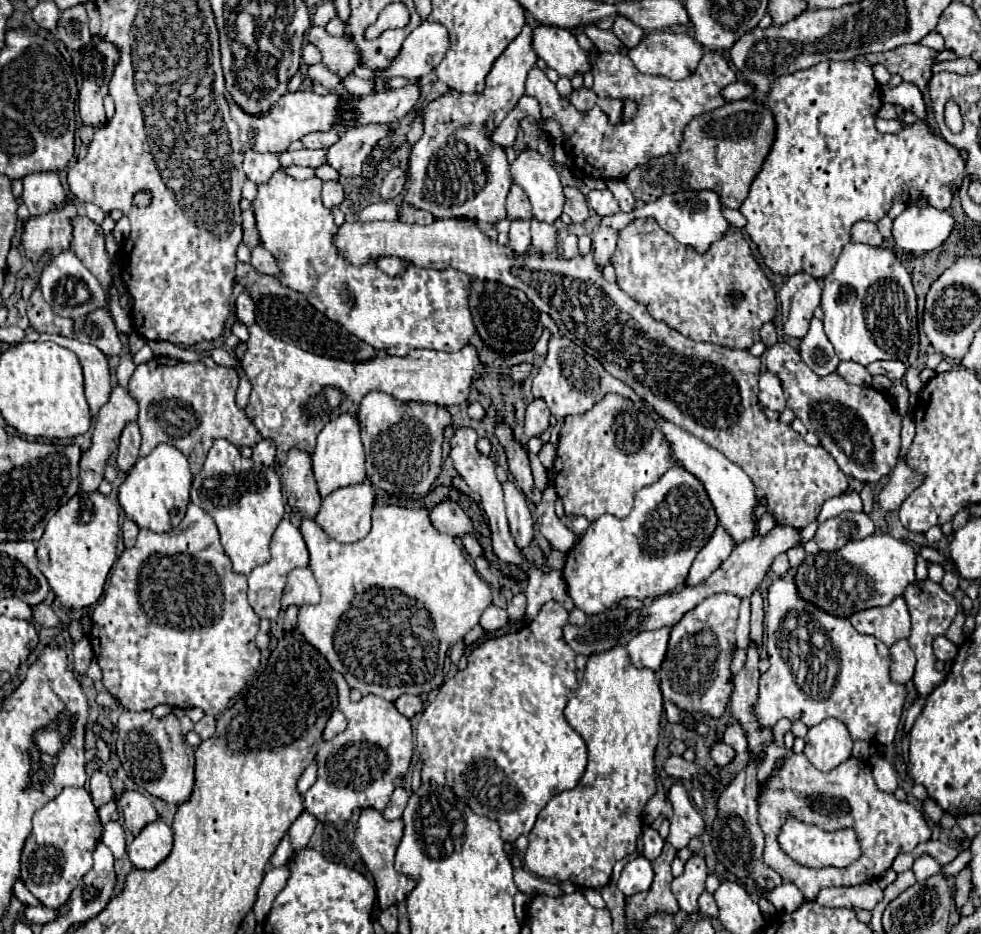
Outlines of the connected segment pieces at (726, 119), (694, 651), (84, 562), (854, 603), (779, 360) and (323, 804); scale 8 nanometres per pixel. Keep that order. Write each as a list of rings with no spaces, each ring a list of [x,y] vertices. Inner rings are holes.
[[[752,100],[728,102],[712,112],[692,118],[684,128],[680,150],[676,154],[666,154],[666,156],[648,160],[646,164],[634,168],[624,178],[624,182],[630,188],[630,192],[634,194],[634,198],[644,204],[654,202],[664,194],[674,194],[674,192],[682,192],[682,190],[712,190],[720,196],[724,206],[740,208],[748,196],[752,180],[756,178],[756,174],[762,168],[762,162],[772,146],[772,140],[774,140],[774,118],[764,104],[756,104]]]
[[[734,594],[708,596],[672,628],[666,660],[658,672],[660,690],[666,700],[672,700],[676,706],[692,714],[700,712],[712,718],[722,716],[732,694],[728,664],[734,652],[738,608],[740,598]]]
[[[78,492],[46,524],[36,550],[38,568],[66,608],[80,610],[100,600],[108,572],[118,558],[118,514],[118,506],[108,496],[100,492]]]
[[[872,534],[860,542],[846,544],[836,552],[806,556],[796,570],[794,582],[802,600],[812,602],[830,616],[850,618],[854,612],[888,606],[896,596],[902,596],[906,586],[916,580],[914,566],[916,550],[910,544],[894,540],[888,534]]]
[[[778,342],[772,348],[766,350],[766,366],[772,374],[776,374],[782,382],[784,388],[784,396],[788,400],[788,408],[792,408],[792,412],[808,426],[808,430],[812,430],[820,444],[832,454],[832,458],[836,460],[836,464],[840,466],[840,470],[846,476],[854,476],[860,482],[880,482],[886,474],[892,472],[892,468],[898,462],[898,452],[900,452],[900,430],[902,430],[902,416],[896,412],[896,408],[892,406],[890,398],[876,390],[876,388],[864,388],[864,386],[852,386],[844,380],[840,380],[840,376],[834,372],[826,378],[816,376],[800,358],[798,350],[794,350],[792,346],[788,346],[786,342]],[[824,404],[828,404],[828,408],[836,408],[840,416],[834,416],[834,412],[824,414],[820,420],[816,418],[816,408],[822,408]]]
[[[334,672],[338,686],[340,712],[348,720],[348,728],[332,740],[320,740],[316,752],[318,778],[314,786],[304,796],[304,808],[318,822],[344,822],[352,816],[356,808],[384,810],[396,786],[412,760],[412,728],[406,716],[402,716],[396,706],[380,696],[364,696],[360,702],[352,704],[350,688],[346,680]]]

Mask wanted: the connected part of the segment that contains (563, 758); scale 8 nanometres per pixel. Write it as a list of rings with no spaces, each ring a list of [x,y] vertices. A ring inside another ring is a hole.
[[[550,600],[542,606],[540,614],[528,624],[524,626],[522,630],[518,632],[512,632],[512,634],[506,634],[506,636],[500,636],[500,638],[494,638],[494,640],[488,640],[488,642],[482,642],[480,646],[476,646],[470,656],[468,656],[468,666],[466,670],[460,670],[454,678],[446,680],[438,692],[438,696],[434,698],[434,702],[430,702],[426,706],[426,710],[422,712],[422,718],[418,722],[418,728],[416,728],[416,748],[418,748],[418,754],[420,758],[424,760],[424,766],[422,766],[422,782],[438,782],[438,784],[452,784],[454,786],[454,792],[456,796],[466,802],[476,814],[480,816],[488,816],[490,820],[496,820],[500,824],[500,830],[502,830],[502,840],[504,842],[510,842],[514,846],[514,842],[518,840],[518,836],[528,836],[530,830],[534,828],[536,824],[536,818],[540,814],[540,810],[556,796],[556,794],[562,794],[564,790],[572,790],[576,788],[576,784],[580,782],[582,774],[584,774],[584,768],[586,768],[586,744],[582,740],[582,736],[566,722],[564,718],[564,708],[568,704],[568,700],[576,694],[578,690],[578,678],[576,678],[576,666],[574,666],[574,658],[576,654],[572,652],[572,648],[568,648],[568,644],[562,642],[562,626],[568,622],[568,612],[566,608],[556,602],[556,600]]]

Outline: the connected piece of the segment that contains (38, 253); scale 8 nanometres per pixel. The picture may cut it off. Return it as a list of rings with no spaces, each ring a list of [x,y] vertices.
[[[60,208],[54,212],[48,212],[44,216],[32,216],[24,222],[24,232],[22,232],[22,246],[24,254],[30,262],[40,262],[44,256],[58,256],[60,252],[68,250],[72,244],[72,220],[78,216],[76,208]]]

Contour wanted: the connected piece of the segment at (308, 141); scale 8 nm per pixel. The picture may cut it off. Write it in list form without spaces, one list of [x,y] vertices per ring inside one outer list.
[[[332,130],[332,132],[312,132],[308,136],[302,138],[302,144],[304,148],[330,148],[332,144],[336,144],[338,140],[338,132]]]

